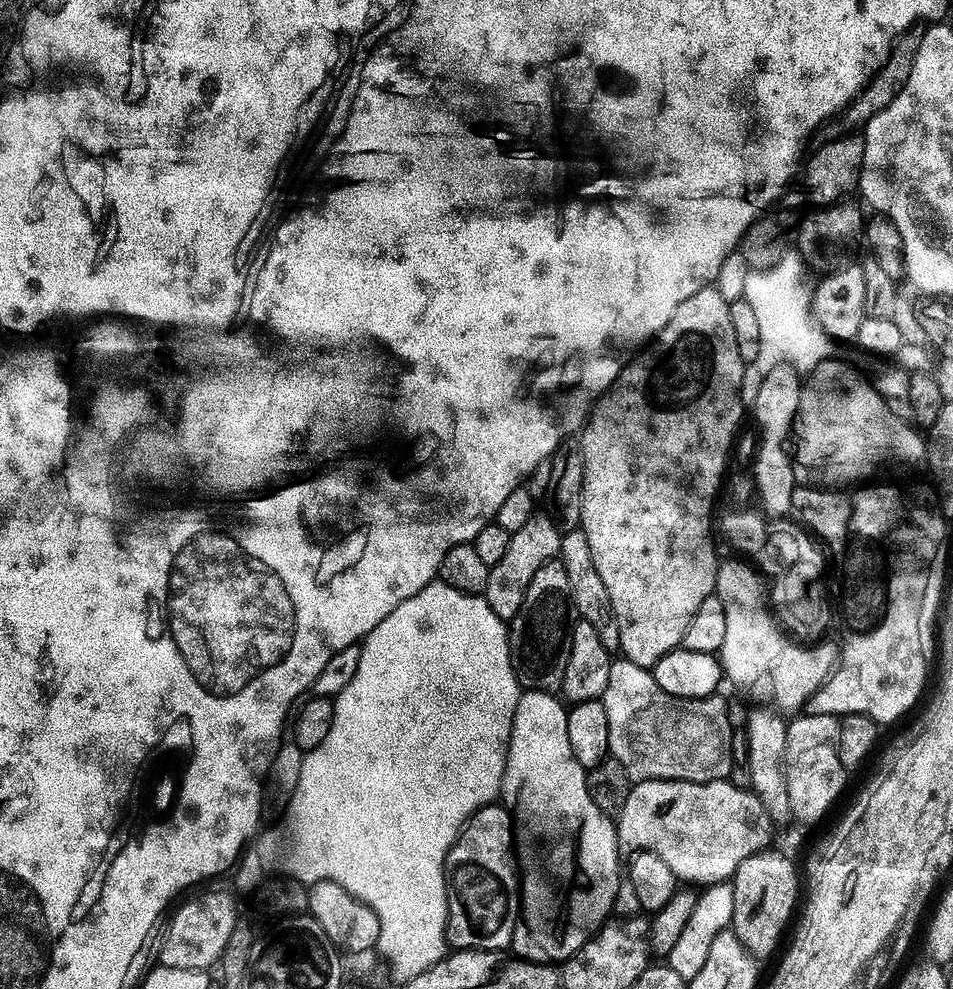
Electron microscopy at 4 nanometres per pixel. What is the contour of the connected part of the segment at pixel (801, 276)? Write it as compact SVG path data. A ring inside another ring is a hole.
M796 250L785 251L782 262L778 262L774 270L751 271L749 274L744 299L750 302L758 317L762 350L758 353L756 364L765 374L785 366L801 374L811 374L835 357L832 355L838 348L837 341L824 333L824 327L816 321L812 312L814 292L804 281L808 275L810 269Z

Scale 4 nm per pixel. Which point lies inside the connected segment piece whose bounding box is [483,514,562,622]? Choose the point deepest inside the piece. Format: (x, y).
(538, 542)

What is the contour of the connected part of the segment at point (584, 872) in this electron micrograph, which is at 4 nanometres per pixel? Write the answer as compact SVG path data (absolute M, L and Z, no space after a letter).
M525 691L518 702L518 710L514 714L514 730L512 741L508 747L508 761L504 775L504 792L516 803L514 820L518 825L518 836L528 847L528 857L522 860L522 915L520 923L516 925L516 936L512 939L512 948L515 955L521 960L530 960L533 964L555 964L562 960L569 960L586 942L596 935L598 929L613 915L616 906L616 895L622 883L622 853L620 842L616 839L616 824L598 806L594 806L594 798L590 798L588 789L588 772L574 758L574 750L570 746L570 730L568 729L569 709L550 692Z

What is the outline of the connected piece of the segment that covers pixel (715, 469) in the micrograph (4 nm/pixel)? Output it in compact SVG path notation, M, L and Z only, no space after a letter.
M713 286L694 294L687 302L682 302L674 314L674 318L665 326L660 335L651 341L635 357L632 365L625 367L616 379L614 387L596 401L588 423L582 429L578 440L580 453L584 456L584 518L582 531L590 538L590 550L594 554L594 566L598 566L598 575L610 590L610 602L614 602L614 614L618 622L618 630L622 634L620 652L623 659L634 662L634 666L652 670L666 654L677 651L686 638L686 630L694 614L706 598L716 592L716 579L720 573L721 557L716 557L716 544L712 541L712 511L716 508L716 495L720 487L725 487L724 471L728 468L728 455L733 455L737 443L736 431L744 420L746 409L742 402L742 378L745 362L742 354L738 354L738 342L734 338L734 322L730 319L732 306L722 298L719 290Z

